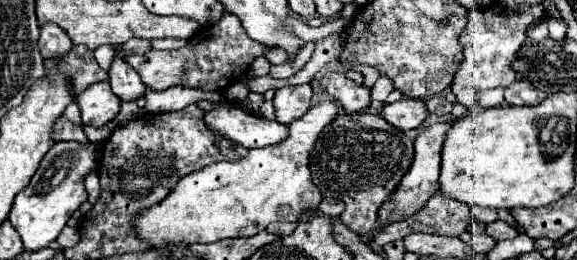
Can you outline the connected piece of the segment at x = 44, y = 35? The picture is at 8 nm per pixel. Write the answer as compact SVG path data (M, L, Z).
M44 23L40 27L38 47L44 57L64 57L72 49L72 41L56 23Z

